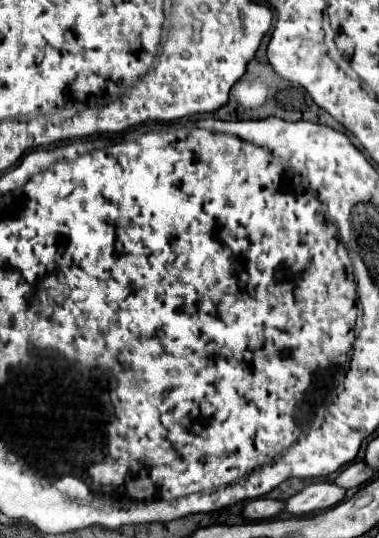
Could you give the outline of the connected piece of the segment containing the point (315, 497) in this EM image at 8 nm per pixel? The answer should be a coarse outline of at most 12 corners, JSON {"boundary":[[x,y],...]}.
{"boundary":[[315,482],[287,500],[287,512],[305,516],[339,504],[345,488]]}

